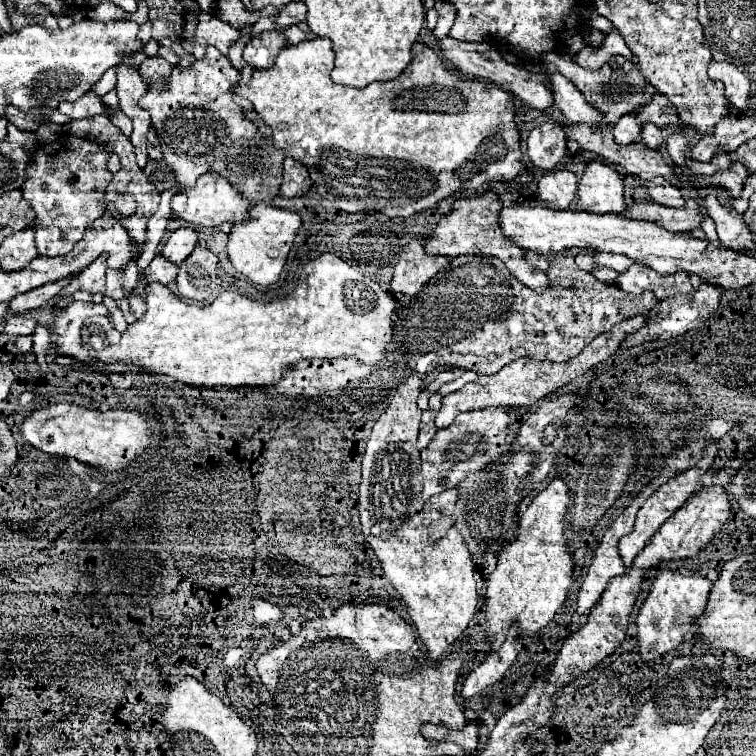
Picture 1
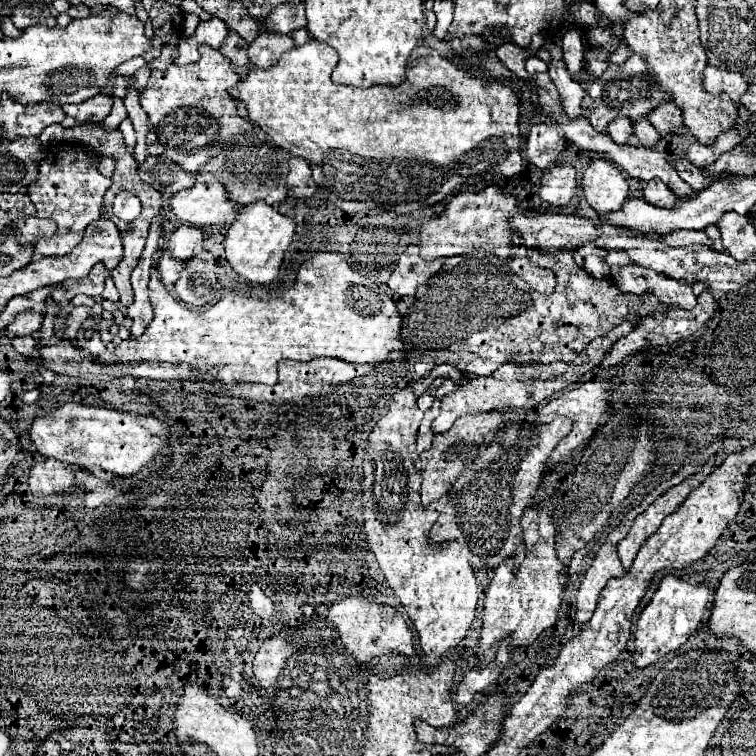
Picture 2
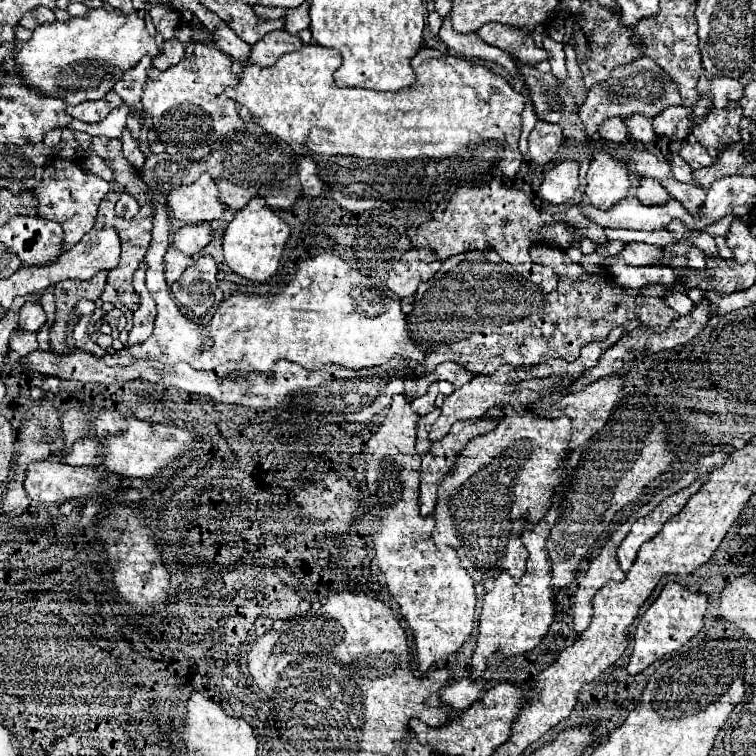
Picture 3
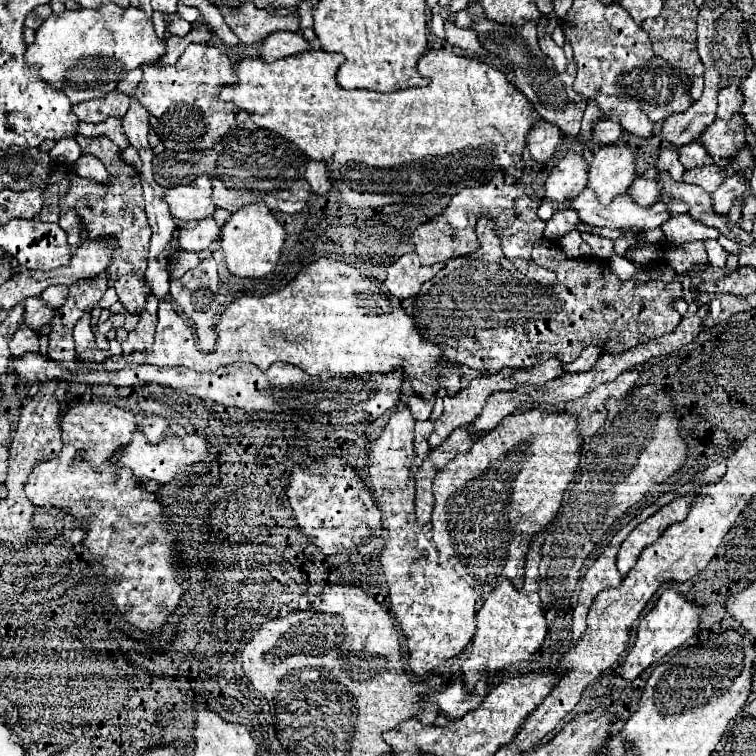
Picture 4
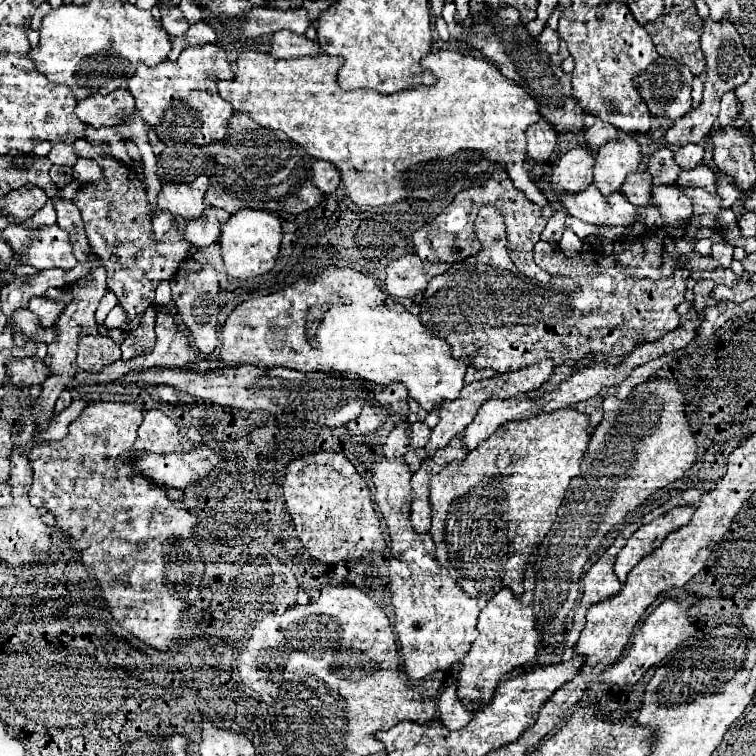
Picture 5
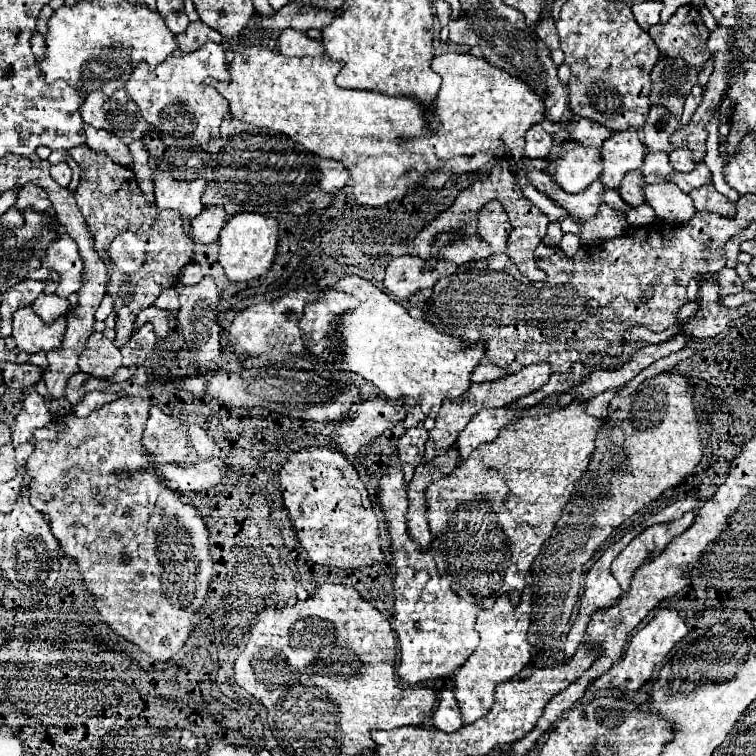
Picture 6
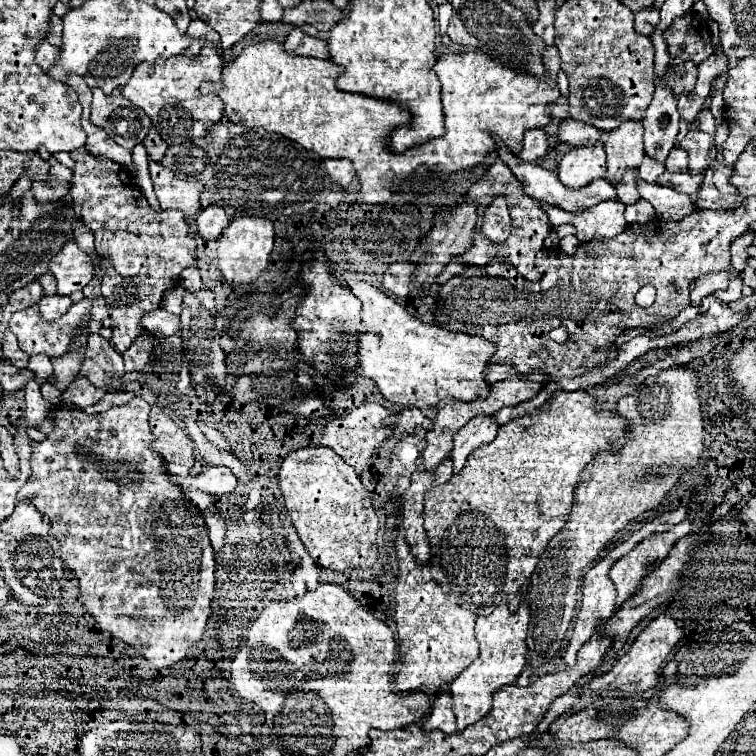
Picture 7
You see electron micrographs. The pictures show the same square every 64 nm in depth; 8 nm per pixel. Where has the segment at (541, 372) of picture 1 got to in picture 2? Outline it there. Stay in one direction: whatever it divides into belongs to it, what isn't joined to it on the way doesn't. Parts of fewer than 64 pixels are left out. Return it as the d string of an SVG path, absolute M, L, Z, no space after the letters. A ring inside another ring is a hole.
M622 322L620 326L612 328L608 332L608 336L604 338L596 338L592 340L578 356L578 360L564 364L566 368L562 372L552 372L550 374L550 366L544 364L514 364L508 362L504 366L500 366L494 374L490 376L474 376L472 380L468 380L466 384L462 384L456 392L446 394L442 398L442 408L440 408L440 416L432 422L432 432L434 434L442 434L448 432L454 424L456 418L464 416L464 414L478 414L478 412L490 412L490 410L502 410L502 408L534 408L540 402L548 400L554 392L564 390L566 386L570 386L572 382L578 382L584 374L588 374L590 370L594 370L602 358L606 356L606 352L612 348L612 344L626 336L632 330L632 326L628 322Z

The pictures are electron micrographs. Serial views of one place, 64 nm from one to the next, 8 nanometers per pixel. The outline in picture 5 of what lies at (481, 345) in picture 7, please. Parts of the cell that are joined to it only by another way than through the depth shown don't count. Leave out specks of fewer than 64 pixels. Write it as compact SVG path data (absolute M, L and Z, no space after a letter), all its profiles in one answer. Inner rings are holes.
M328 266L324 272L320 272L314 280L298 280L290 288L284 288L272 296L264 298L252 298L242 302L232 314L228 316L226 324L222 326L222 362L228 362L228 366L234 364L254 364L254 366L286 366L292 370L305 373L311 372L337 372L353 373L364 380L376 382L380 386L390 384L404 384L408 390L408 396L414 398L420 406L430 413L446 400L456 399L464 387L466 368L470 366L468 358L452 358L452 348L446 340L440 340L438 336L432 336L418 316L410 314L400 302L392 300L386 290L378 288L374 278L366 272L356 272L350 268L334 268ZM340 298L348 298L350 304L338 304ZM330 304L330 310L326 312L324 320L320 320L320 326L316 330L316 340L320 348L312 348L306 340L306 312L310 306L322 306Z

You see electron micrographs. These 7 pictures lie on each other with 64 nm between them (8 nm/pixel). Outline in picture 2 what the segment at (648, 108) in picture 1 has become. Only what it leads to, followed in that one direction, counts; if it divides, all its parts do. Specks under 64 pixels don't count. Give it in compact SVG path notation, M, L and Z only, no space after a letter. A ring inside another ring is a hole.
M674 102L662 104L660 108L652 110L646 118L652 122L652 126L654 126L660 134L676 134L678 128L684 126L682 112L680 112L680 108L676 108Z

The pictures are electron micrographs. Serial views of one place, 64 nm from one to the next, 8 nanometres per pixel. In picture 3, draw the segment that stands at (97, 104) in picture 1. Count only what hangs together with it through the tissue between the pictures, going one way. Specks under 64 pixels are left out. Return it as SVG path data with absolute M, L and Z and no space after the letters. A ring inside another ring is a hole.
M110 90L102 100L82 102L78 106L68 106L68 114L76 120L82 120L82 122L102 122L118 106L122 106L122 98L114 90Z

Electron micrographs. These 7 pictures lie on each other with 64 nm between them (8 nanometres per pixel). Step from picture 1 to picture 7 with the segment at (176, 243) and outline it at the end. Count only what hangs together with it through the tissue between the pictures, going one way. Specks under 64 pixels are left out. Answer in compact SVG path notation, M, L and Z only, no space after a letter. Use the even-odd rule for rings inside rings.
M212 204L200 212L196 224L198 224L198 234L204 240L216 240L222 234L222 230L230 224L230 218L226 216L222 206Z

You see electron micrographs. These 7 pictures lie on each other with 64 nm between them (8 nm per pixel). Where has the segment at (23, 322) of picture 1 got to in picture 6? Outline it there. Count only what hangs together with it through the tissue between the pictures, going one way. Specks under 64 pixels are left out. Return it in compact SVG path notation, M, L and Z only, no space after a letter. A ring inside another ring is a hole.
M42 294L40 298L36 298L36 302L32 304L32 308L34 308L34 312L36 312L46 324L52 324L52 322L58 320L62 314L68 312L70 302L68 302L68 298L60 298L60 296L56 296L56 294L52 294L52 296Z

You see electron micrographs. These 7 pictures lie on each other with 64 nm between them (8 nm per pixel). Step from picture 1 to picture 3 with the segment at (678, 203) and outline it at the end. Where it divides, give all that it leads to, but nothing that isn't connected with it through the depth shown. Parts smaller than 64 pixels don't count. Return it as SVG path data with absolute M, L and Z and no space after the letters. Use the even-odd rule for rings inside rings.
M642 178L638 182L638 186L634 188L634 196L646 204L646 206L654 206L654 204L664 204L670 196L666 192L666 188L658 182L658 180L648 180L648 178Z

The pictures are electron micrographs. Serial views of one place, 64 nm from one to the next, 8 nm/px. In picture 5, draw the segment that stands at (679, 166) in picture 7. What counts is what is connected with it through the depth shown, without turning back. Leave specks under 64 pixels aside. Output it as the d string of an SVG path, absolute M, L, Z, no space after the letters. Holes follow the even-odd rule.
M688 144L674 150L674 160L682 170L692 170L702 162L702 158L704 158L704 148L696 144Z

